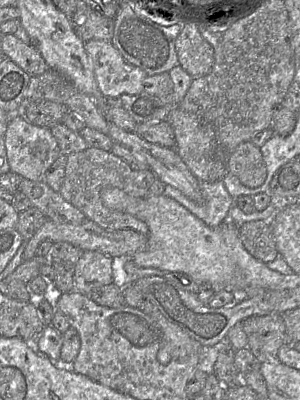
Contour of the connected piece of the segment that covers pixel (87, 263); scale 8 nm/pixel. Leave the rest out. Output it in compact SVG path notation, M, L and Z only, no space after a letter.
M84 251L74 265L74 290L89 296L93 291L113 283L113 258L95 251Z

